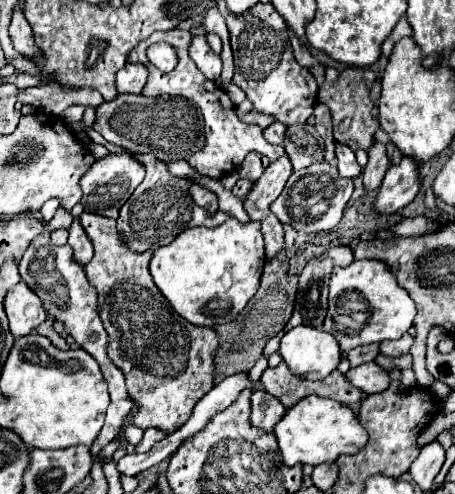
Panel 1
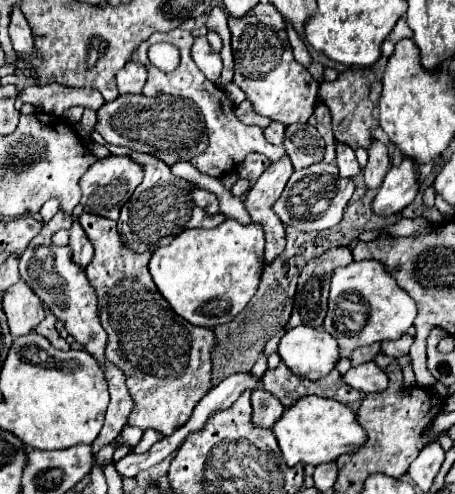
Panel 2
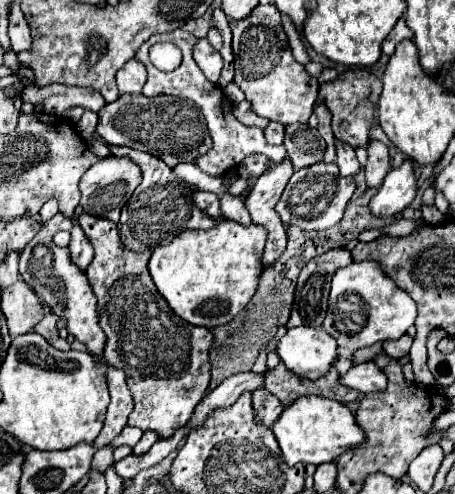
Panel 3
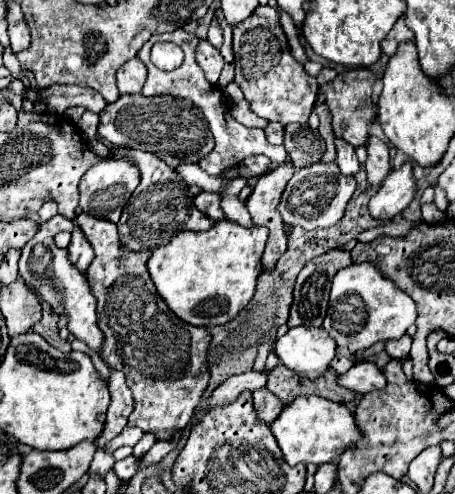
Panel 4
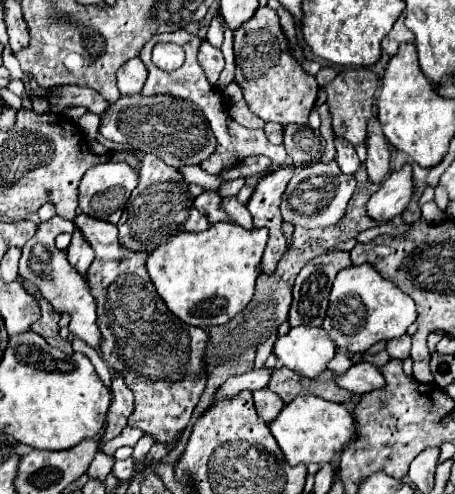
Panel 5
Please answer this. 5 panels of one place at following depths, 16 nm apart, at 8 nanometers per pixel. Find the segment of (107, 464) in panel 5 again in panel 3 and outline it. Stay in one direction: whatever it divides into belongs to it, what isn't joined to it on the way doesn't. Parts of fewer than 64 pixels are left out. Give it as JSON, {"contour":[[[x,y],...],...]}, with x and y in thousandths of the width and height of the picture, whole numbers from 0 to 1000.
{"contour":[[[231,903],[207,919],[198,955],[215,951],[229,960],[233,947],[246,943],[251,937],[246,907],[242,907],[242,903]]]}

